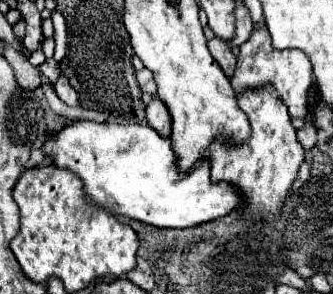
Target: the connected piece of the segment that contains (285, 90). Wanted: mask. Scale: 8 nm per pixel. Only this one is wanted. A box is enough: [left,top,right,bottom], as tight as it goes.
[232,28,312,118]

